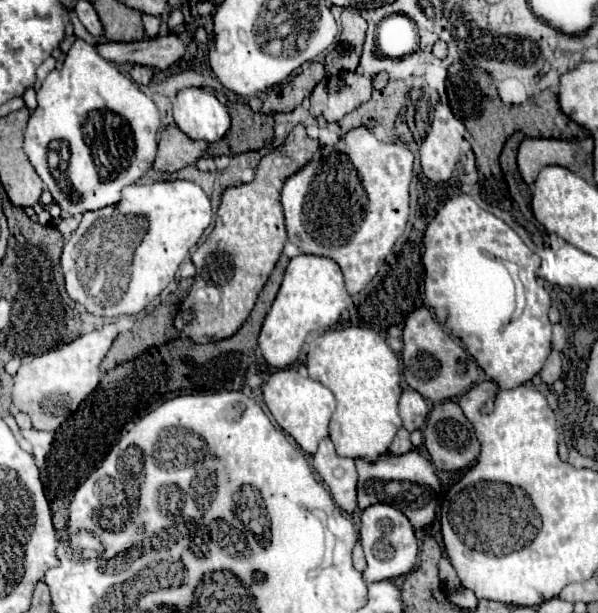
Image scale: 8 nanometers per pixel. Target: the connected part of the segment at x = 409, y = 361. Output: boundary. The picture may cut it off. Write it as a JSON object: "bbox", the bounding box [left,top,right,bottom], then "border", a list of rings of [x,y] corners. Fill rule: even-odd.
{"bbox":[404,308,478,402],"border":[[[428,308],[414,310],[406,324],[404,324],[404,378],[406,382],[420,392],[422,396],[442,396],[442,398],[428,398],[432,402],[452,400],[466,392],[476,380],[478,380],[478,366],[476,362],[466,354],[466,350],[460,346],[458,340],[454,340],[444,326],[438,322],[438,318]]]}

